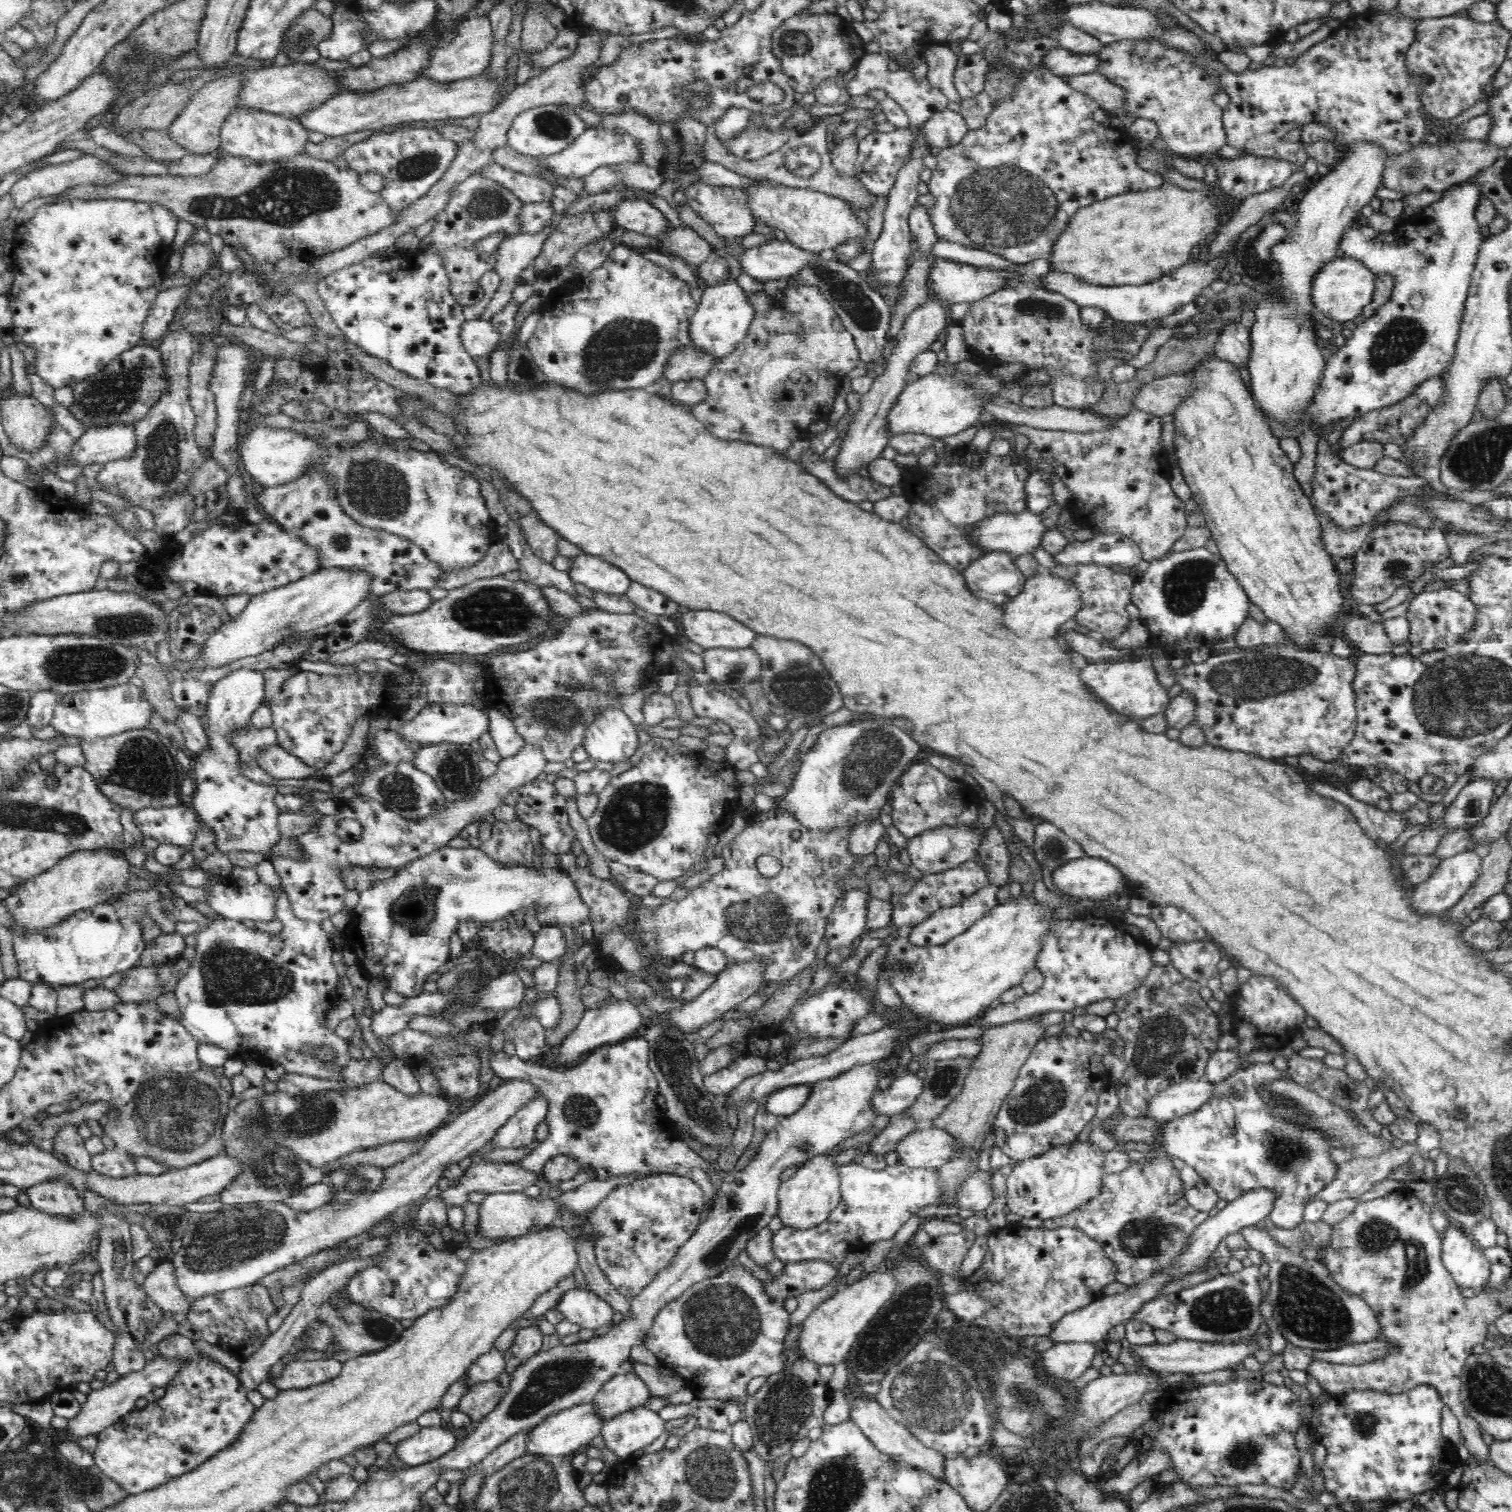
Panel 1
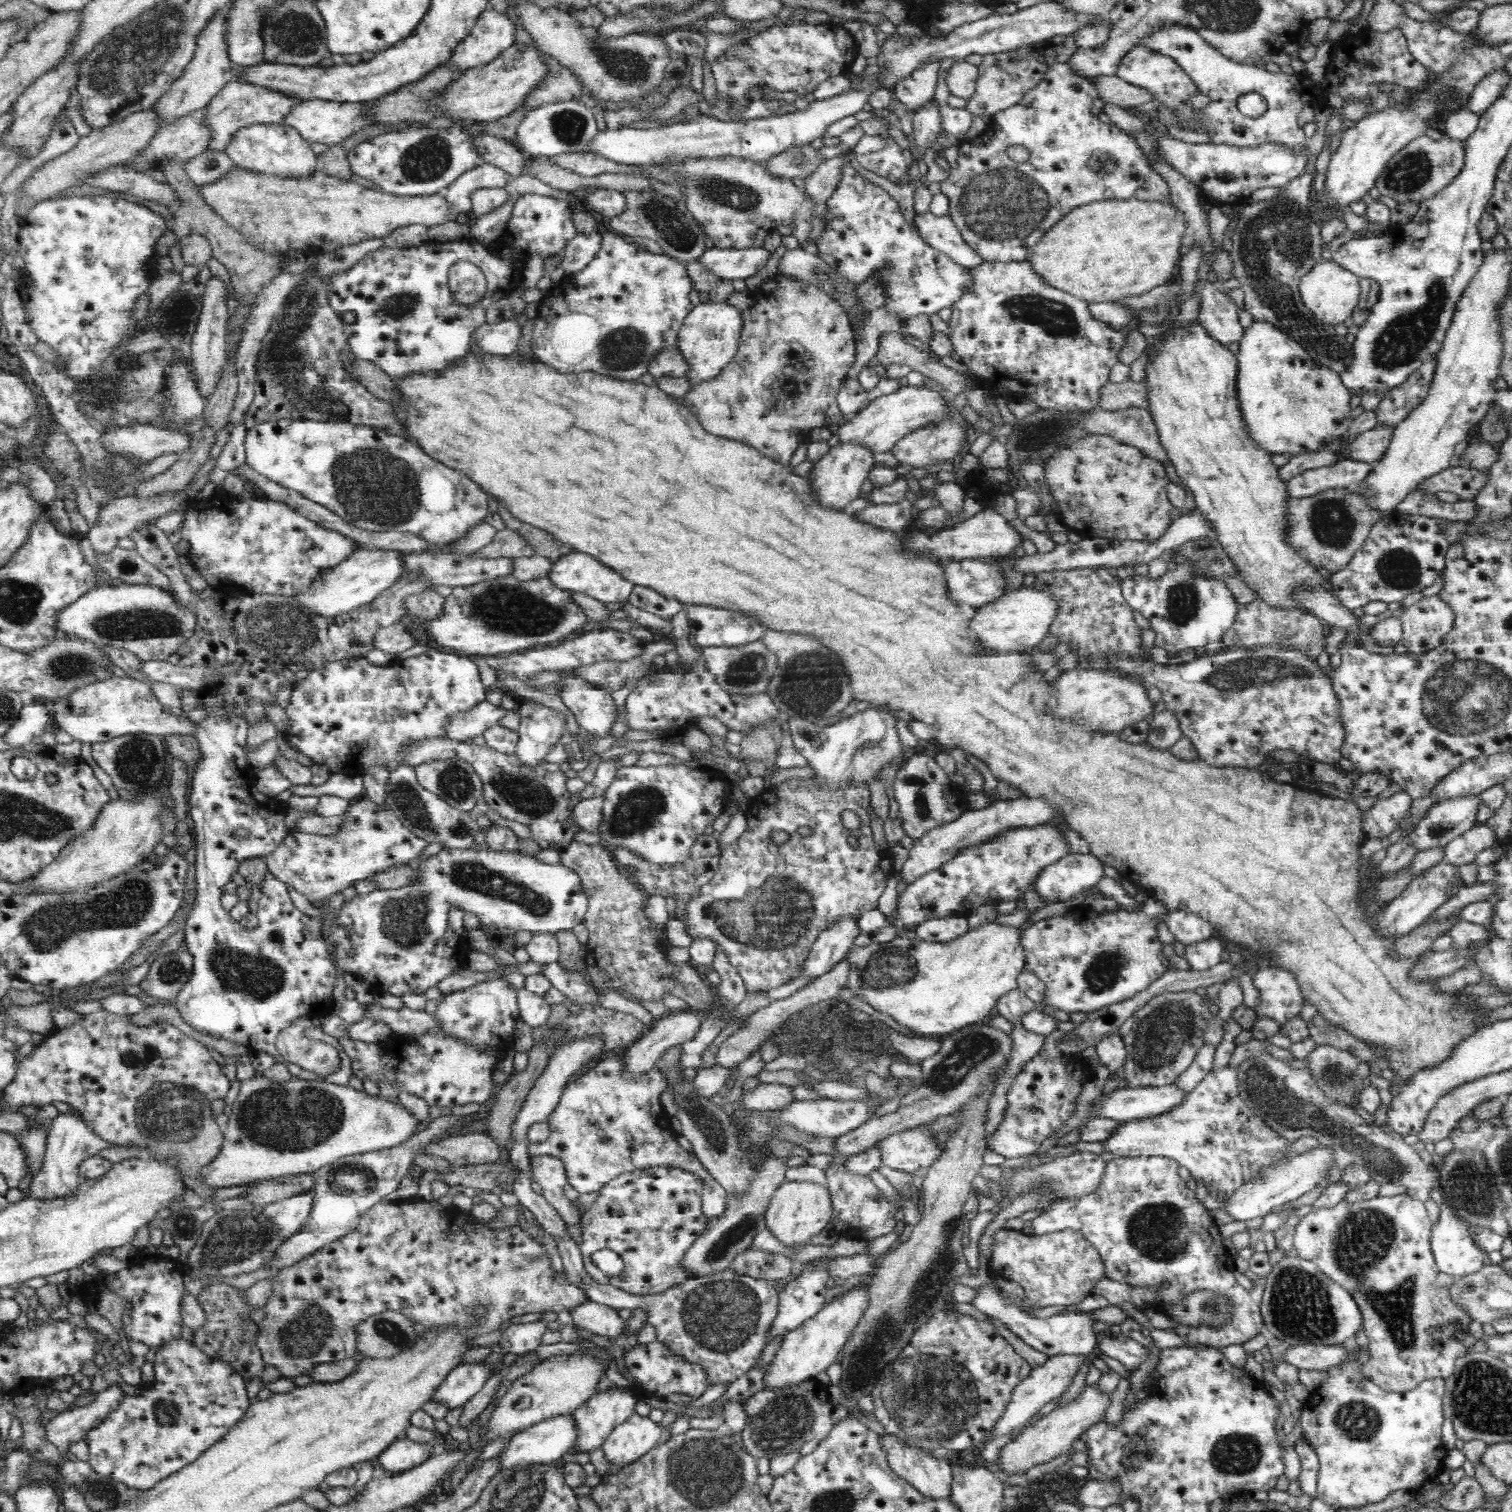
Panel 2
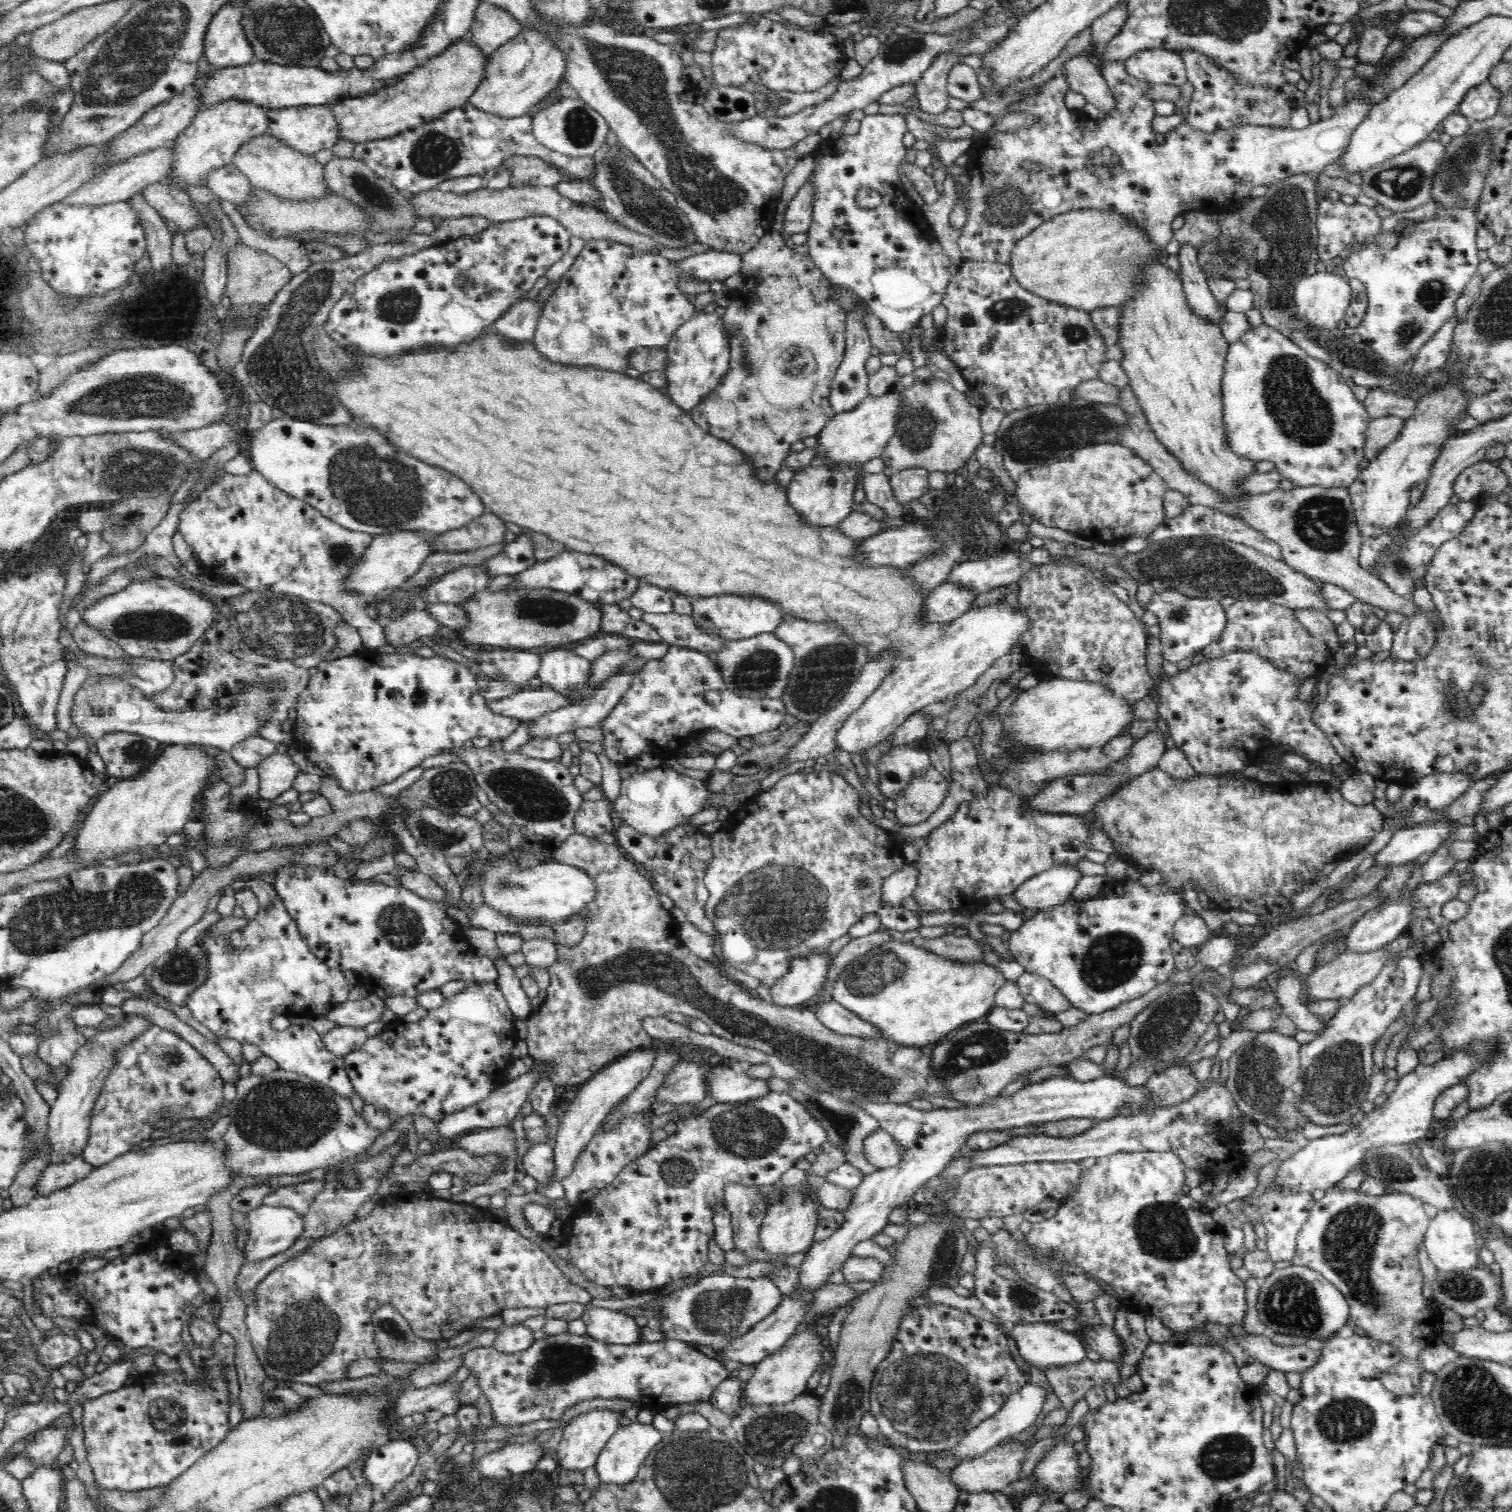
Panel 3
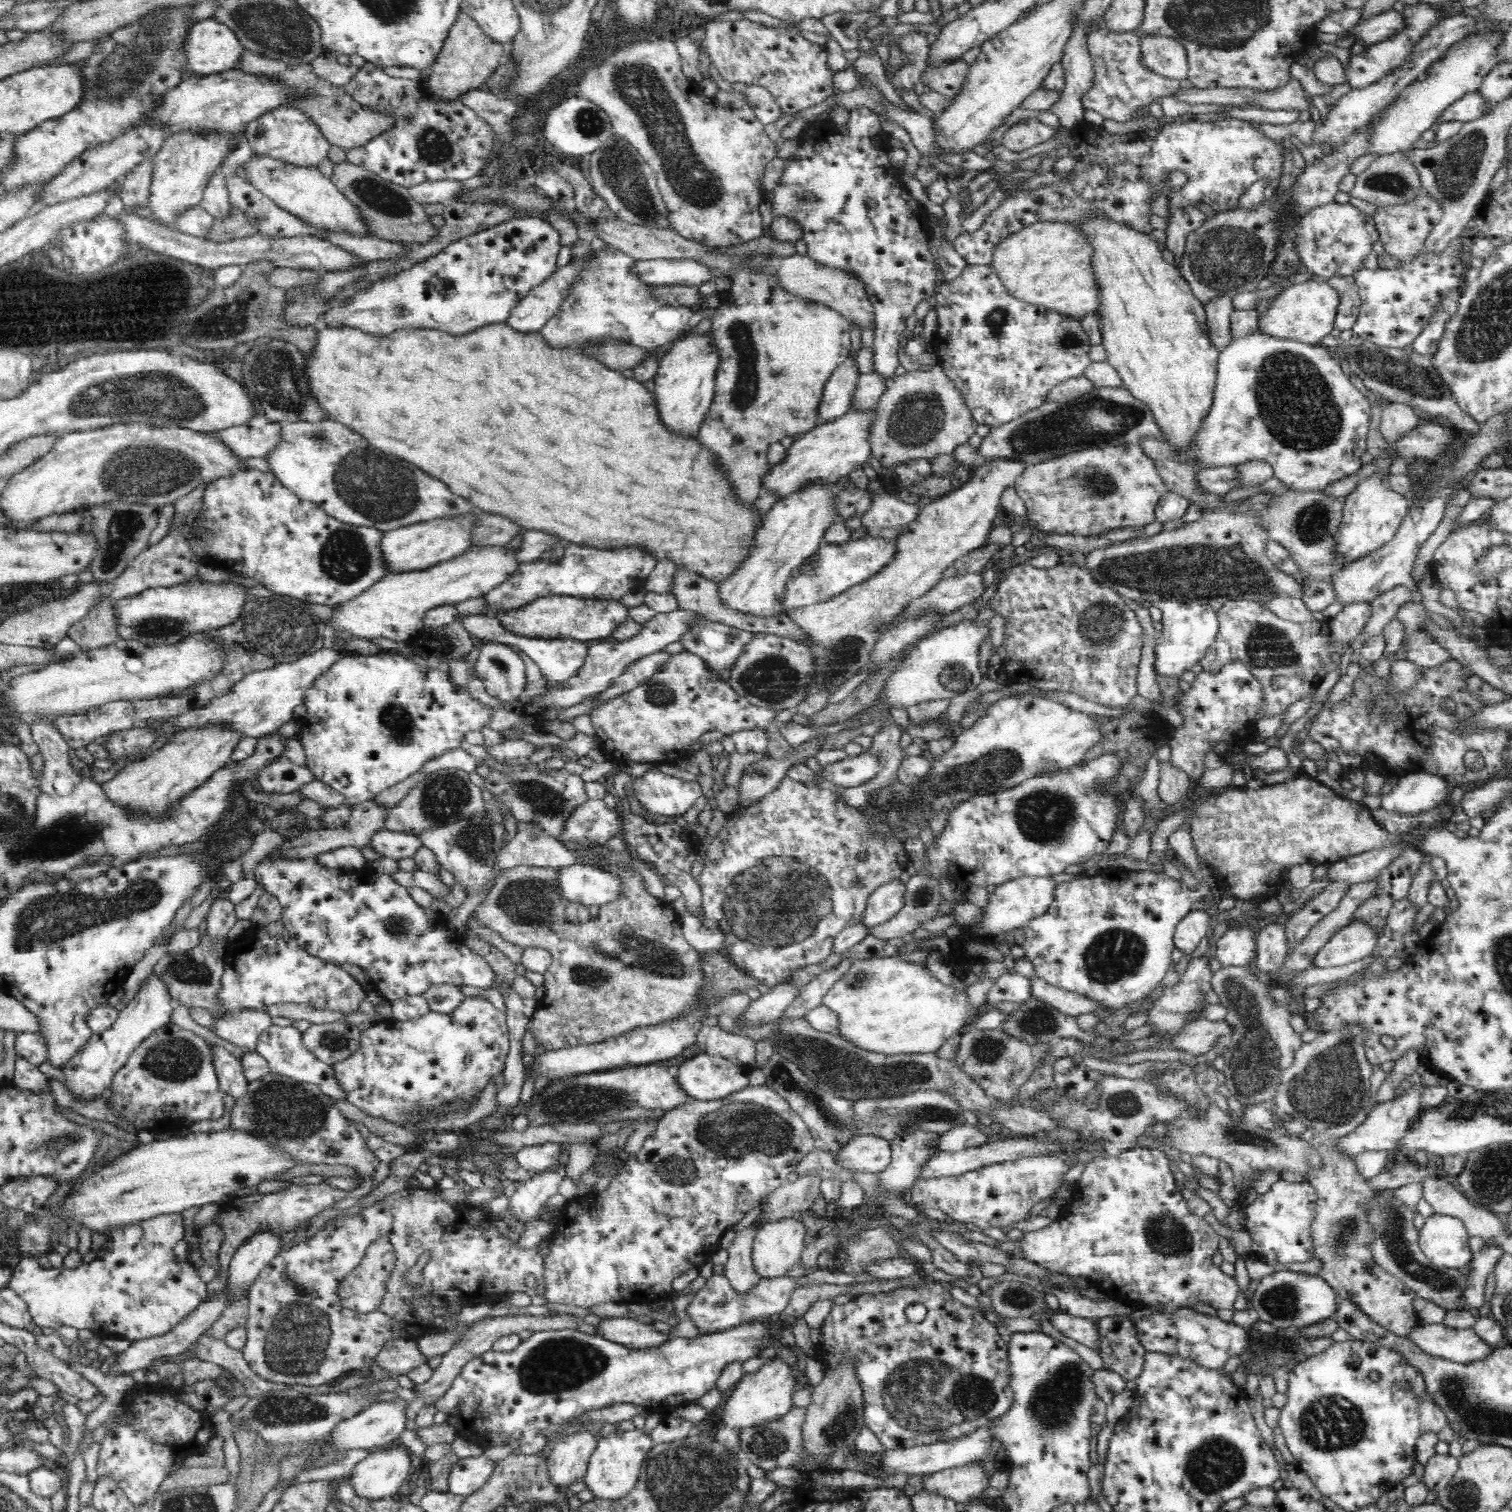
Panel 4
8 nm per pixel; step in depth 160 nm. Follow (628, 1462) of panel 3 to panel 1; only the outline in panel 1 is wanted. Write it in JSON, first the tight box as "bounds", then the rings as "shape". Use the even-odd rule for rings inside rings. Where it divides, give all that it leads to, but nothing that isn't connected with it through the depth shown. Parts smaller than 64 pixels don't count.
{"bounds":[601,1406,666,1463],"shape":[[[640,1406],[608,1419],[604,1423],[601,1436],[605,1439],[606,1448],[618,1456],[621,1462],[626,1463],[634,1452],[655,1443],[659,1436],[664,1434],[666,1423],[660,1417],[659,1412],[654,1412],[654,1410],[646,1408],[646,1406]]]}

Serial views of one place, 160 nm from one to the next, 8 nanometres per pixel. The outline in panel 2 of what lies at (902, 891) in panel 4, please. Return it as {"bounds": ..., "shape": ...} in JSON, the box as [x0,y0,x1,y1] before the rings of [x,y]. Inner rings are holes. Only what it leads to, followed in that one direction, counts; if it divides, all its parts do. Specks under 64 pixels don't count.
{"bounds":[897,798,1052,885],"shape":[[[1036,798],[999,799],[986,808],[966,811],[960,818],[950,821],[948,824],[931,828],[926,834],[915,839],[913,848],[909,851],[909,857],[897,876],[907,885],[912,884],[913,880],[928,874],[928,872],[938,870],[946,862],[954,860],[964,848],[986,844],[990,840],[998,838],[998,834],[1004,834],[1010,829],[1042,825],[1050,819],[1052,819],[1052,808],[1048,808],[1048,804],[1044,804],[1042,800],[1036,800]]]}

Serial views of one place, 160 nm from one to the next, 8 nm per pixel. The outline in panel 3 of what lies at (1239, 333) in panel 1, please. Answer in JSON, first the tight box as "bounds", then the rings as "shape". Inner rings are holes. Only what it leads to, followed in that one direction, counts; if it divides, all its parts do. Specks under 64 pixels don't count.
{"bounds":[1177,244,1229,326],"shape":[[[1181,244],[1177,254],[1180,260],[1179,277],[1192,310],[1208,322],[1219,326],[1229,310],[1224,307],[1210,290],[1207,276],[1198,261],[1198,252],[1187,244]]]}

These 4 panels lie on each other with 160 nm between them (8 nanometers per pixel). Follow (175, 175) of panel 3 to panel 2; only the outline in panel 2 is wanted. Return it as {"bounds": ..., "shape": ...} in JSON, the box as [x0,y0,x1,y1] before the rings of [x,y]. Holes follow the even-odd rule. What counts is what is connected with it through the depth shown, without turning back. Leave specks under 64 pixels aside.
{"bounds":[204,80,302,151],"shape":[[[233,80],[228,82],[220,92],[207,104],[204,110],[204,119],[212,127],[212,140],[210,140],[210,149],[224,151],[233,132],[239,128],[254,123],[282,123],[282,120],[288,116],[288,112],[302,103],[302,97],[296,94],[283,93],[273,88],[266,88],[252,81]]]}

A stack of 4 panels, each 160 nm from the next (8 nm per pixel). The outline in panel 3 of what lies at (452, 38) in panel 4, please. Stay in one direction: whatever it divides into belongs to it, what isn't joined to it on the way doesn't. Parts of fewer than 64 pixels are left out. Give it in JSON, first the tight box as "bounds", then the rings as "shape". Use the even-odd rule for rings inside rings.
{"bounds":[332,32,488,144],"shape":[[[470,32],[434,57],[424,67],[416,68],[400,78],[395,85],[384,87],[372,95],[342,100],[332,105],[336,121],[340,124],[340,138],[350,139],[358,144],[408,133],[449,110],[464,106],[467,98],[476,90],[481,76],[484,76],[484,65],[488,58],[472,44]]]}

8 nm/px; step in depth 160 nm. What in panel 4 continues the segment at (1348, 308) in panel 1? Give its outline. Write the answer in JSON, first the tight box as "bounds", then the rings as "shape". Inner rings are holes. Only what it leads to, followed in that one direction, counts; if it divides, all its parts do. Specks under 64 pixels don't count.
{"bounds":[1258,278,1340,344],"shape":[[[1313,278],[1307,279],[1300,284],[1294,284],[1287,289],[1284,289],[1280,294],[1275,296],[1269,302],[1269,308],[1263,314],[1259,315],[1258,329],[1272,336],[1280,338],[1292,338],[1306,344],[1314,344],[1320,342],[1324,336],[1328,336],[1334,330],[1336,314],[1340,306],[1340,292],[1332,287],[1328,280],[1319,279],[1318,282]]]}

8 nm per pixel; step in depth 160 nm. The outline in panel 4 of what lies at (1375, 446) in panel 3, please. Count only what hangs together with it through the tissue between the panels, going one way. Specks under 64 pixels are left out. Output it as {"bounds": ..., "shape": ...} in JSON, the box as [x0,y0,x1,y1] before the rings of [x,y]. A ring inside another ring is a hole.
{"bounds":[1378,404,1420,443],"shape":[[[1392,404],[1388,409],[1384,409],[1380,416],[1380,426],[1378,432],[1386,443],[1398,443],[1405,438],[1407,433],[1415,430],[1420,421],[1414,415],[1414,408],[1404,404]]]}

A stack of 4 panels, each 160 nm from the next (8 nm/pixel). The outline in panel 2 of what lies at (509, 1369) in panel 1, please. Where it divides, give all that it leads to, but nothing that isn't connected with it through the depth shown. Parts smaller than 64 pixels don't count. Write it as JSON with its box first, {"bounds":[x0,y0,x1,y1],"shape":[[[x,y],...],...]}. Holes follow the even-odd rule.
{"bounds":[498,1321,548,1355],"shape":[[[543,1321],[512,1324],[499,1338],[498,1348],[502,1354],[524,1355],[536,1350],[542,1344],[544,1332],[548,1329]]]}

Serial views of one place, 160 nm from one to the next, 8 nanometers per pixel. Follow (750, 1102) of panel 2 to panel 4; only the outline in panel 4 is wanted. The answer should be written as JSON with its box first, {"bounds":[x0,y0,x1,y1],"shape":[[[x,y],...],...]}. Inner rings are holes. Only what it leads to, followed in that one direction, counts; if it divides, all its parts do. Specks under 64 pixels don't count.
{"bounds":[676,1053,753,1100],"shape":[[[702,1053],[678,1066],[676,1076],[688,1096],[698,1100],[716,1100],[750,1086],[753,1068],[737,1066],[720,1054]]]}

